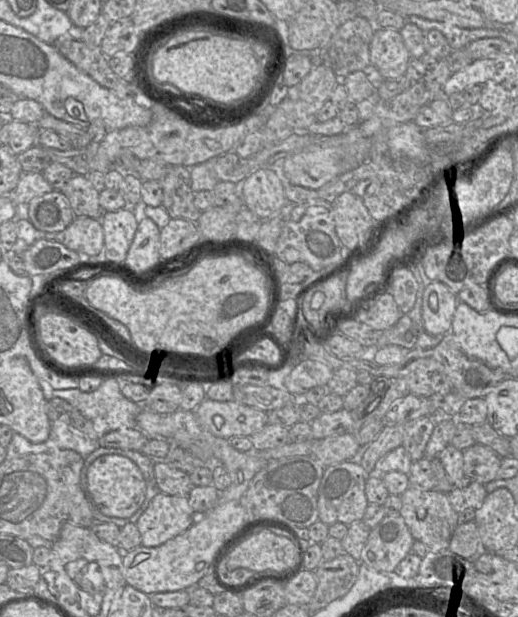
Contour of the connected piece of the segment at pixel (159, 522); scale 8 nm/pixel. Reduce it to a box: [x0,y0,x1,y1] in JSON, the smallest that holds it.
[136,492,195,545]

